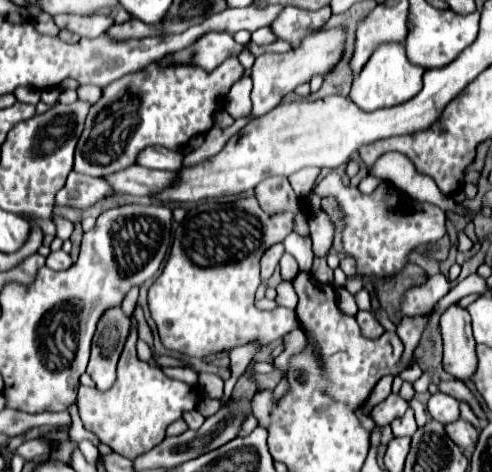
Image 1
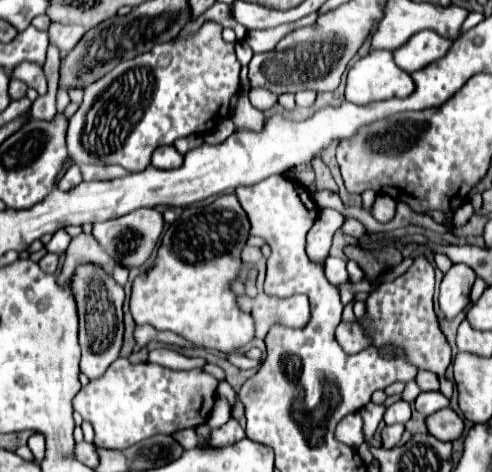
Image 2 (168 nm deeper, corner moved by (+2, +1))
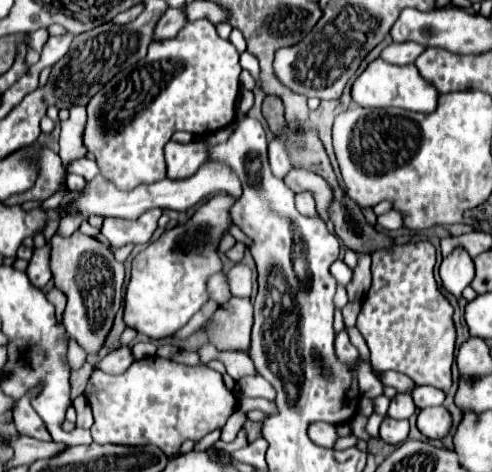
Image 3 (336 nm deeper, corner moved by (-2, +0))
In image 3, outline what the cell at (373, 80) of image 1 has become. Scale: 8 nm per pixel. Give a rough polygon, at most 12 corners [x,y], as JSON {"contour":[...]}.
{"contour":[[372,60],[352,84],[358,106],[434,112],[438,92],[414,64]]}

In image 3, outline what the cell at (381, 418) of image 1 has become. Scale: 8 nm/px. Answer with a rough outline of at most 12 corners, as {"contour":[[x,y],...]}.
{"contour":[[326,422],[312,424],[312,442],[334,448],[336,426]]}

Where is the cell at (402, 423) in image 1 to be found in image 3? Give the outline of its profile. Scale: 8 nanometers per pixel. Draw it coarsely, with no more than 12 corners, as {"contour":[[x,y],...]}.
{"contour":[[398,394],[388,408],[394,420],[408,420],[416,412],[412,396]]}

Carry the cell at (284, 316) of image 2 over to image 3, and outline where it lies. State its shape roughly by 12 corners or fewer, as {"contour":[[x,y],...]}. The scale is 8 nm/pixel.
{"contour":[[230,298],[208,326],[218,350],[248,350],[254,304]]}

